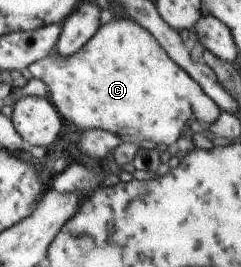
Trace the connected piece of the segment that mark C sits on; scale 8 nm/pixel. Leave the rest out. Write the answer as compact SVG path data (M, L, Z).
M116 16L111 22L99 25L97 32L95 32L75 54L63 58L63 56L59 56L58 53L52 52L41 60L35 60L35 62L27 64L27 70L34 79L43 82L48 92L49 101L56 108L56 111L61 115L63 120L72 122L79 131L101 129L105 132L111 132L111 134L115 134L115 136L121 140L121 143L139 143L141 140L147 140L147 142L165 144L165 146L168 147L169 144L175 143L175 140L177 140L179 136L182 136L185 130L190 129L189 126L191 122L198 122L205 127L207 124L213 124L213 122L217 120L217 116L219 116L220 108L206 94L203 94L199 85L194 80L191 80L191 77L186 72L183 72L183 69L179 68L179 66L167 56L167 53L159 46L159 43L147 30L141 28L139 24L125 16Z

